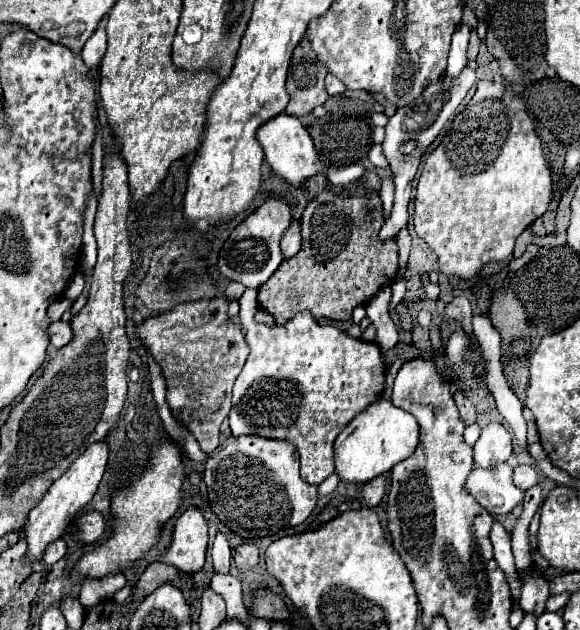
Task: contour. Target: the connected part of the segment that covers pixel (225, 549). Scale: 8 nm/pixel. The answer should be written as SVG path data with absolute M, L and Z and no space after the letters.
M217 532L213 542L211 557L215 571L221 574L227 574L231 569L231 549L225 536Z

